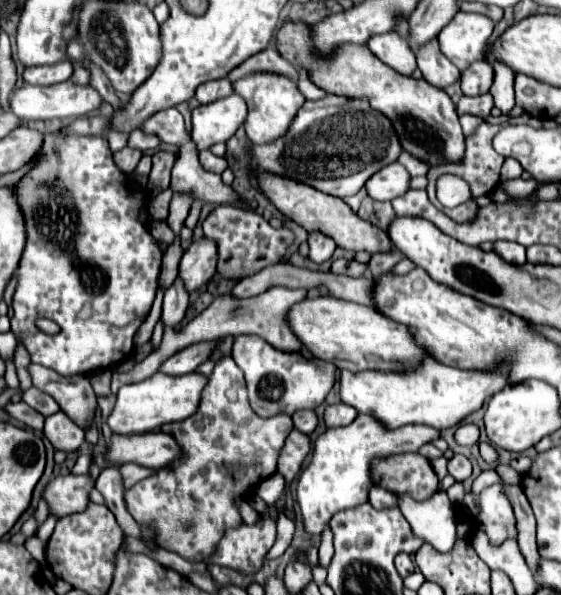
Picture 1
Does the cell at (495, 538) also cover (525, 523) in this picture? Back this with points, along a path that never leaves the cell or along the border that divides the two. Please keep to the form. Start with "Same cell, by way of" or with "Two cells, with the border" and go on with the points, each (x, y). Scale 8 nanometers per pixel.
Two cells, with the border (503, 483), (505, 493), (508, 495), (509, 501), (513, 506), (518, 531), (517, 539)

